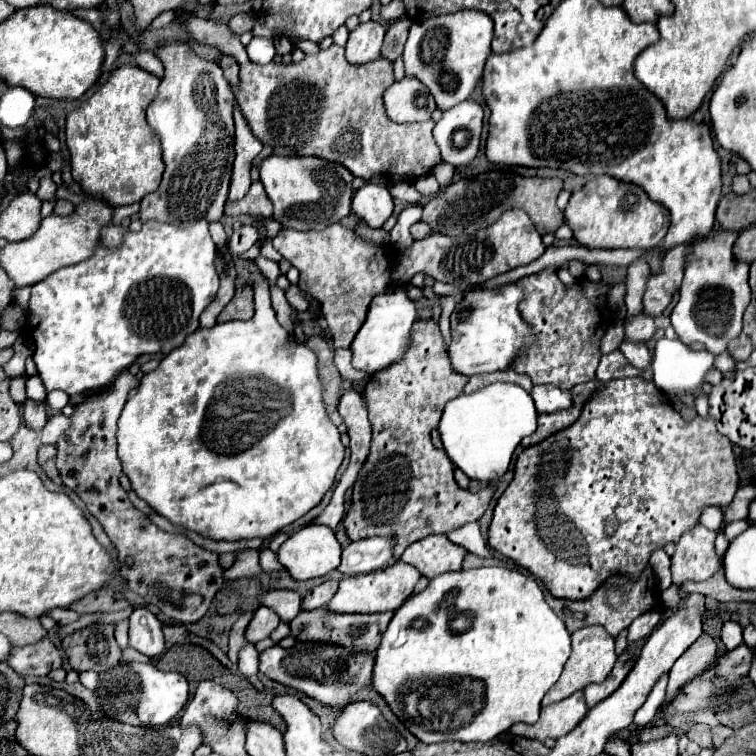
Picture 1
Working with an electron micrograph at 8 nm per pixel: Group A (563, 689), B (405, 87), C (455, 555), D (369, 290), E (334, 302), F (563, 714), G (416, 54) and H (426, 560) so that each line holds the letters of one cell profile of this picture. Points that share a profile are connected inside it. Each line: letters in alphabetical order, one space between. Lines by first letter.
A
B
C H
D E
F
G

